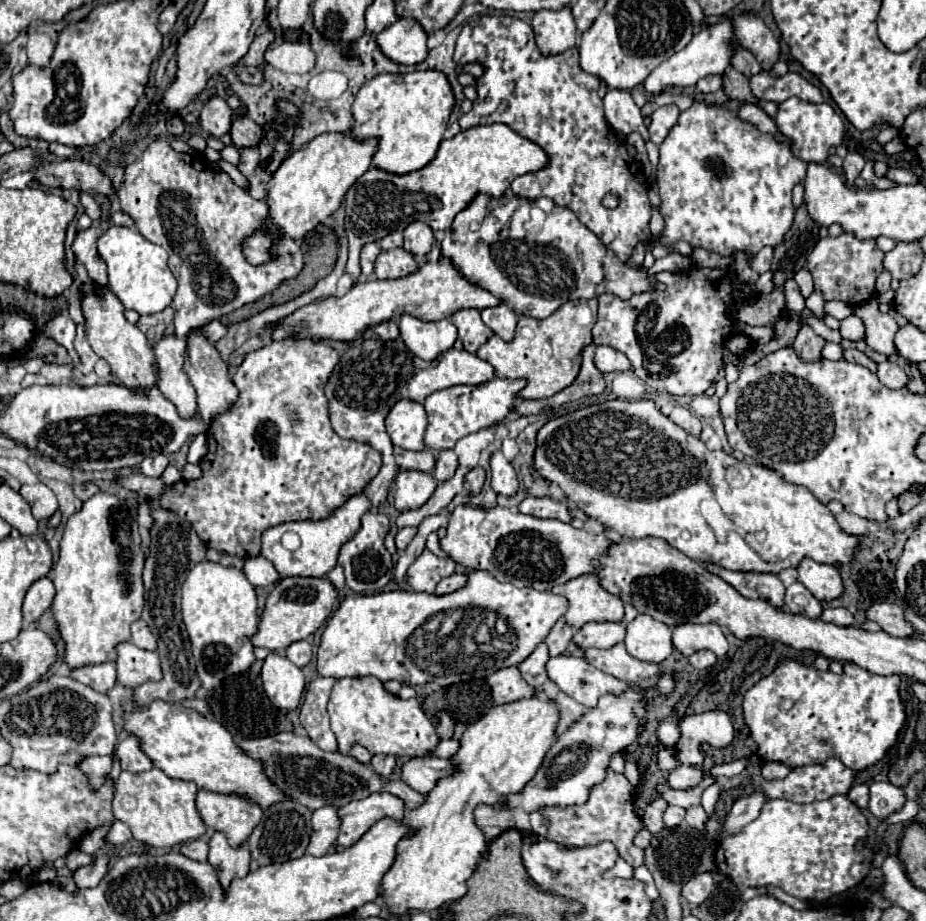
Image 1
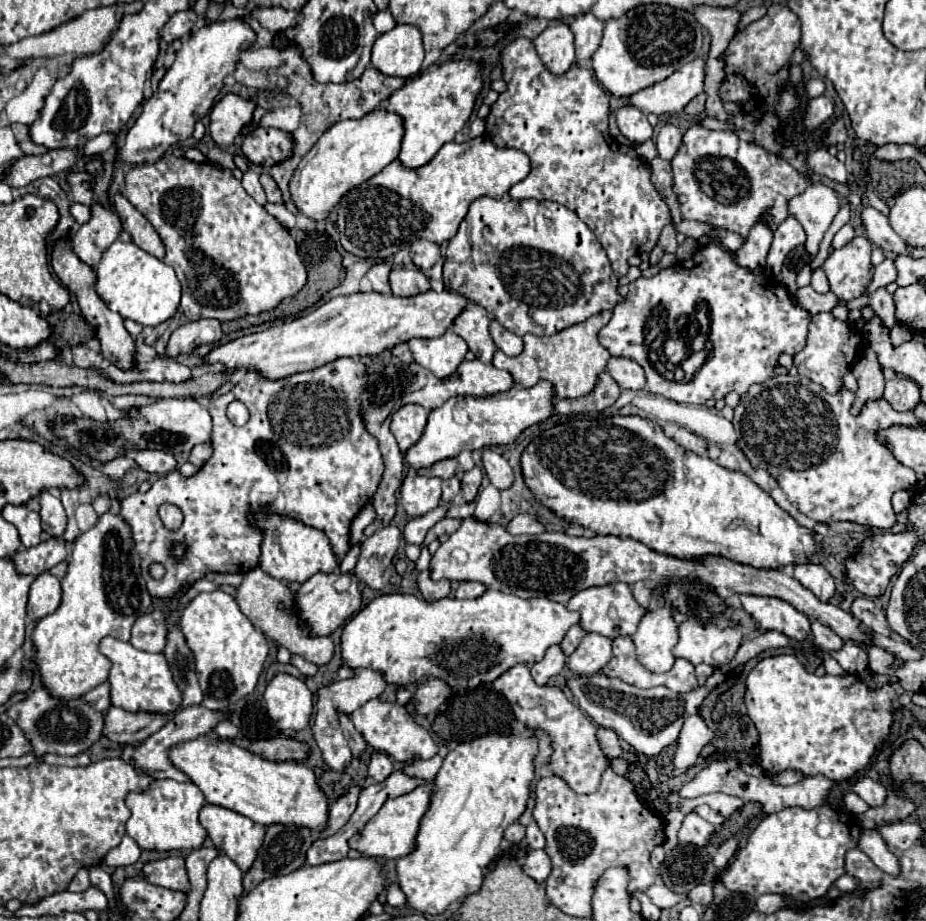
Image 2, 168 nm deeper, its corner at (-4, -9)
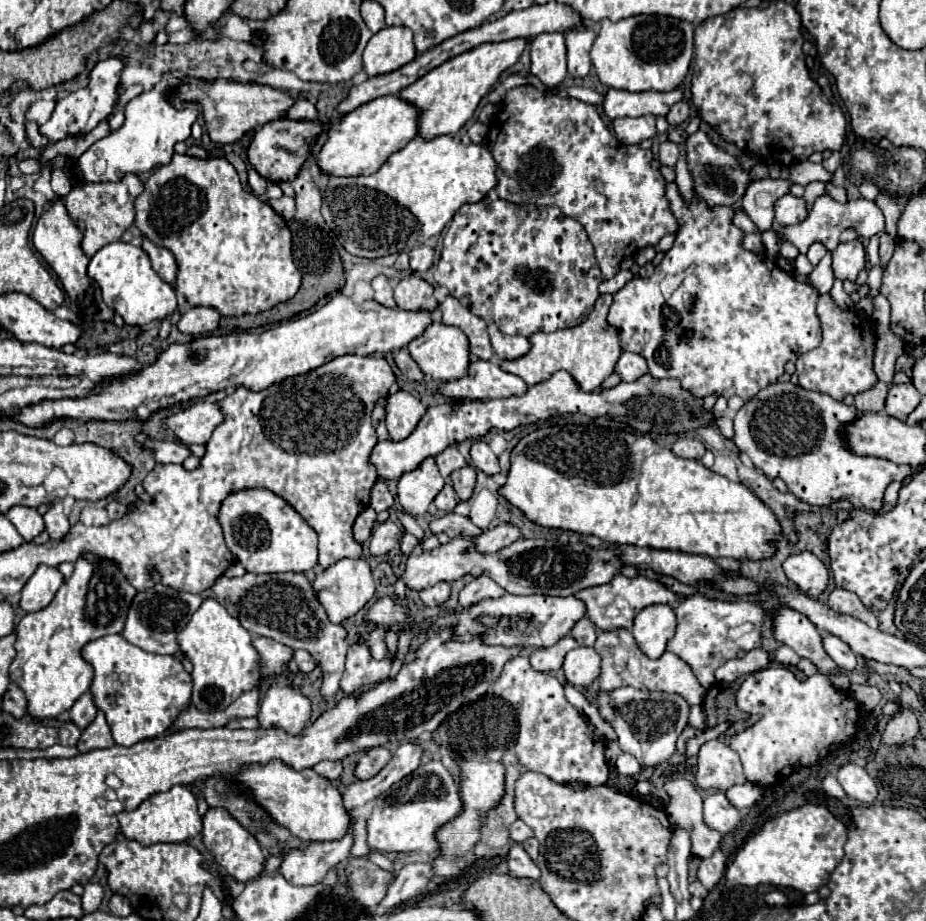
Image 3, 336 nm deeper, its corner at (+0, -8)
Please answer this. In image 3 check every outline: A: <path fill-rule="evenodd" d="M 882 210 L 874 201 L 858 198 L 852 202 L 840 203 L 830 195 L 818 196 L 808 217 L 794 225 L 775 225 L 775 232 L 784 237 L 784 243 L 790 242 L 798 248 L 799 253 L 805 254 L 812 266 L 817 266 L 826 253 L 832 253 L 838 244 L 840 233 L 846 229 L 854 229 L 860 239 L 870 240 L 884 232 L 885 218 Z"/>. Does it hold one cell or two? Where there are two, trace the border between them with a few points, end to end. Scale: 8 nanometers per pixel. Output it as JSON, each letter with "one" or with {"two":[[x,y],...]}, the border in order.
{"A":{"two":[[827,252],[820,242],[815,242],[805,254]]}}

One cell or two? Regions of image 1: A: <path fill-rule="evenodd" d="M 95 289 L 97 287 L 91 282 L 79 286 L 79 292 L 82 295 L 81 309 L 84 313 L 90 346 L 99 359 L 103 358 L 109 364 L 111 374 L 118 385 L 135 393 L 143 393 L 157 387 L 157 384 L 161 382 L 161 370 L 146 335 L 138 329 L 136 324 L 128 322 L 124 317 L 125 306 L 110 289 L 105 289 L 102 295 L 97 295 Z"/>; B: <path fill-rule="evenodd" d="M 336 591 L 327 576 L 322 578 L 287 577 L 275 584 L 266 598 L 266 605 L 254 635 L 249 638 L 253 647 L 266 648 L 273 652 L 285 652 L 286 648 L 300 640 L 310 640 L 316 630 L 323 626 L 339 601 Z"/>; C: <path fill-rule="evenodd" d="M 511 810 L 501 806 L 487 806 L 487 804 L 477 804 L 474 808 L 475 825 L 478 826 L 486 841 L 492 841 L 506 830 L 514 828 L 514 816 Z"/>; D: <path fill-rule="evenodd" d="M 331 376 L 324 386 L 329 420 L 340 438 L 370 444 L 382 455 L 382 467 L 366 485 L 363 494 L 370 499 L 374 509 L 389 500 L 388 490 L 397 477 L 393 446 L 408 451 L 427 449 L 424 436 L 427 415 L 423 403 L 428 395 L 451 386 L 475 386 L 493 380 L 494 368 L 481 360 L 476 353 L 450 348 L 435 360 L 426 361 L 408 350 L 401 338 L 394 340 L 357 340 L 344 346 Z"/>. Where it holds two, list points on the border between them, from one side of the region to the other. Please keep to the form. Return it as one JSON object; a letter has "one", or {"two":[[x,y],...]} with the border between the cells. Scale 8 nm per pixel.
{"A":"one","B":"one","C":"one","D":{"two":[[422,404],[413,399],[402,398],[386,414],[384,428],[393,445]]}}

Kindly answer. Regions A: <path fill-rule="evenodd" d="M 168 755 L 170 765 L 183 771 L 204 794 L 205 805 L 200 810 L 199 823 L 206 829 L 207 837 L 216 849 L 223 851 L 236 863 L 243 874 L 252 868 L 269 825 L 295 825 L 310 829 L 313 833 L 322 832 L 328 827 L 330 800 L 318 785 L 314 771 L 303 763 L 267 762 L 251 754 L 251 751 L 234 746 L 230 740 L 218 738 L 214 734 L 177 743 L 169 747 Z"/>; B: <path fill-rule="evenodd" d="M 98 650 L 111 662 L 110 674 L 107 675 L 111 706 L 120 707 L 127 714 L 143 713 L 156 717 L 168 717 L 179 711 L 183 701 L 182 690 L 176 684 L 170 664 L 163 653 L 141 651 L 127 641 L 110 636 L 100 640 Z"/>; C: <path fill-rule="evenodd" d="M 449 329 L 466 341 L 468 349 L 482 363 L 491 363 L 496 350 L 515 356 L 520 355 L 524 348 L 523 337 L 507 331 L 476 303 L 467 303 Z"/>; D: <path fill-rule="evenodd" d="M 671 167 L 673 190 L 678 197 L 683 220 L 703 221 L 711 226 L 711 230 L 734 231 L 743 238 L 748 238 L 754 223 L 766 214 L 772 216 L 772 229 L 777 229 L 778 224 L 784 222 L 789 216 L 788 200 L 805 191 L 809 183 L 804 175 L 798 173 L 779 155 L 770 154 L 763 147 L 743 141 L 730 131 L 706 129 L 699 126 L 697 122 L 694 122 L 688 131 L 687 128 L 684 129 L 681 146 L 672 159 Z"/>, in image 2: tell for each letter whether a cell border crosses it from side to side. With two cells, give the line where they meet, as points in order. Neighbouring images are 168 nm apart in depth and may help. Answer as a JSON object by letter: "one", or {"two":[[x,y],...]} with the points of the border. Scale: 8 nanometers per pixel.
{"A":{"two":[[205,804],[219,804],[231,808],[266,827]]},"B":"one","C":{"two":[[491,318],[488,331],[497,349]]},"D":"one"}

